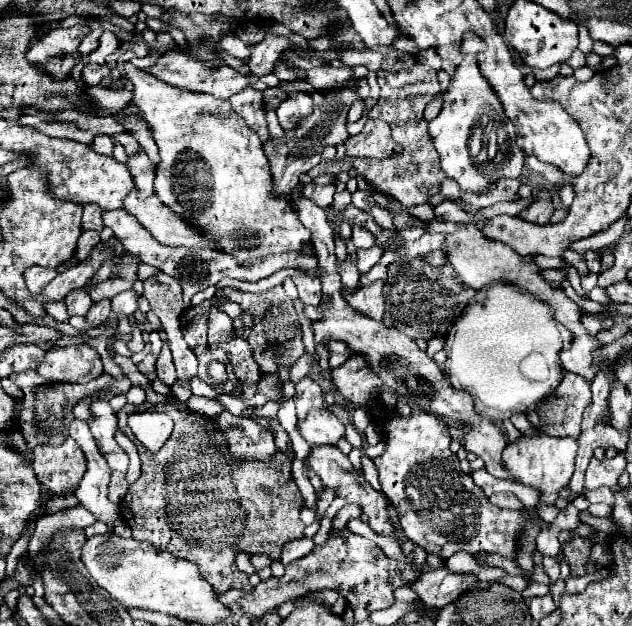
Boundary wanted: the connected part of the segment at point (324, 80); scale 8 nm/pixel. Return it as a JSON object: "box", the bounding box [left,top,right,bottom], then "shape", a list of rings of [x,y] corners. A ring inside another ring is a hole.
{"box":[307,66,353,92],"shape":[[[343,66],[341,70],[331,70],[331,68],[313,68],[313,70],[307,70],[307,82],[319,90],[319,92],[325,92],[329,88],[335,88],[335,84],[345,84],[349,78],[353,76],[353,72]]]}

